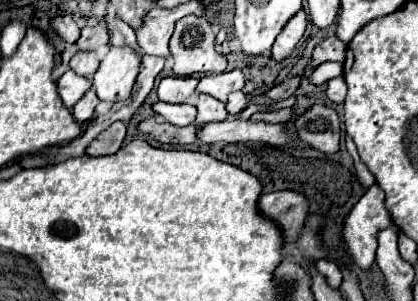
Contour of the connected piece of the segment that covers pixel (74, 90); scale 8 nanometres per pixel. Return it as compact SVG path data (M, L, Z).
M66 71L58 81L58 95L64 103L64 107L72 109L76 101L82 99L82 95L92 87L92 81L86 77L76 75L74 71Z

